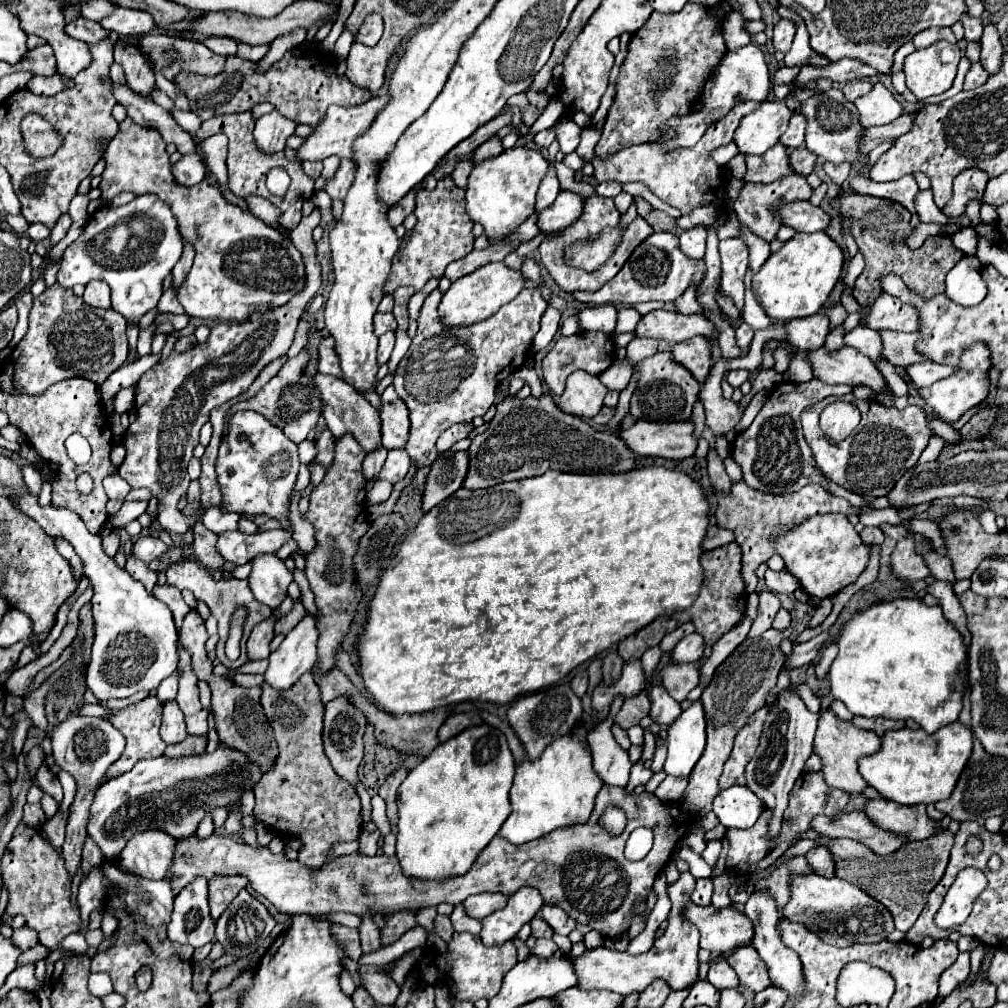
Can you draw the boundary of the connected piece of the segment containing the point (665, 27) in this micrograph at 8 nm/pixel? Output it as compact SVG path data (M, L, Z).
M687 3L673 15L653 13L631 37L627 59L621 65L617 93L595 155L605 159L605 155L613 155L625 147L661 139L661 125L671 117L689 115L701 103L705 81L725 53L721 21L707 17L707 7Z

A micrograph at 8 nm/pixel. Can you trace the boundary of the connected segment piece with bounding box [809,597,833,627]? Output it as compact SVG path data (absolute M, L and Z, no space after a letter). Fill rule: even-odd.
M827 597L827 599L823 599L823 601L821 601L821 605L817 607L817 611L815 611L815 615L813 615L813 619L811 619L809 627L815 627L815 625L823 623L823 619L825 619L825 617L831 613L831 607L833 607L831 599L829 599L829 597Z

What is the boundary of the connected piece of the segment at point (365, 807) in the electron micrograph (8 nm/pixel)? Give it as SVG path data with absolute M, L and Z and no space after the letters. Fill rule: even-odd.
M361 781L357 783L355 790L360 797L362 806L361 815L363 817L363 823L366 824L367 822L371 821L371 796L365 790L365 787Z

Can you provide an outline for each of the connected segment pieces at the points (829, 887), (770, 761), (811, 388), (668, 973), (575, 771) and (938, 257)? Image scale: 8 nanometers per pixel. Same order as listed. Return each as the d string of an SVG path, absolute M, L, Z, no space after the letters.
M793 875L791 879L791 899L783 909L789 921L803 923L815 931L825 943L845 947L853 943L879 943L891 931L895 931L893 917L889 911L877 903L877 899L865 895L859 887L843 879L825 879L821 875Z
M793 687L781 695L779 705L771 711L767 717L763 737L759 743L759 749L755 757L747 765L747 787L773 811L773 817L769 821L769 833L775 837L781 829L783 811L787 807L789 791L793 789L795 779L803 773L805 761L813 753L813 737L817 729L817 713L811 713L805 703L793 693Z
M811 379L807 383L782 382L773 390L773 393L769 393L769 399L757 413L751 427L747 427L745 433L739 433L735 439L735 445L733 445L733 459L743 469L743 481L757 491L765 491L765 493L773 493L773 495L793 493L793 491L803 489L809 483L817 483L817 485L825 487L829 493L847 499L855 507L861 507L861 509L867 507L867 501L863 497L849 493L847 489L829 481L815 467L811 449L809 449L809 445L803 437L803 429L801 429L799 417L805 407L811 407L817 401L821 401L829 395L839 395L839 393L849 393L849 385L829 387L827 383L821 383L821 379Z
M689 871L681 873L679 879L667 887L669 899L673 903L669 919L667 919L669 927L653 943L653 947L647 953L629 955L629 953L613 951L607 947L595 947L595 949L585 951L579 957L573 957L571 963L573 963L575 975L577 975L577 987L585 989L585 991L587 989L607 989L607 991L615 991L621 995L629 995L633 991L643 991L655 979L665 979L673 991L685 989L687 985L695 983L697 981L697 969L699 969L699 961L697 961L699 931L683 915L685 903L691 901L693 887L695 887L695 877Z
M583 725L575 727L569 735L551 743L541 759L525 759L517 765L509 797L513 811L497 835L505 837L513 845L521 845L539 839L557 827L587 823L603 781L591 767L591 751L585 747L585 735L587 731Z
M841 195L833 203L835 209L841 211L843 217L853 217L851 233L865 257L865 271L859 275L853 287L853 297L865 309L873 305L873 299L881 295L881 275L897 275L905 281L907 287L915 289L923 297L931 297L945 289L945 275L947 271L957 265L965 253L959 251L949 235L935 235L927 237L921 249L909 249L905 239L913 233L911 227L911 213L901 207L901 203L893 203L887 199L877 199L869 195Z

